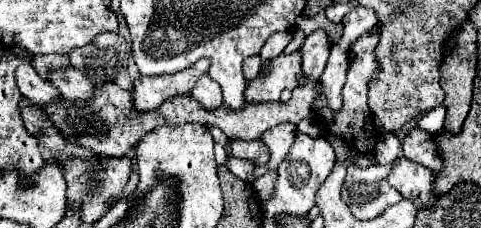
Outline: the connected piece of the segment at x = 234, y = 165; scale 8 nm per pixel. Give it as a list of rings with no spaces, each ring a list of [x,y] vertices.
[[[226,159],[226,167],[230,167],[232,169],[232,173],[234,175],[238,175],[240,179],[248,179],[248,175],[250,175],[250,171],[254,169],[254,165],[250,163],[250,161],[242,161],[242,159]]]

